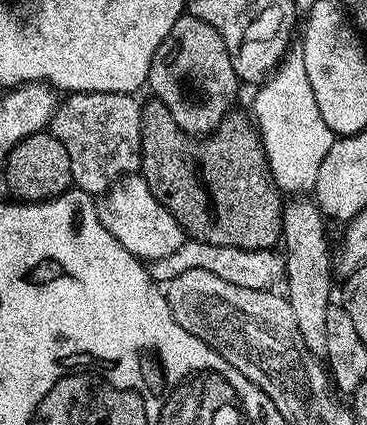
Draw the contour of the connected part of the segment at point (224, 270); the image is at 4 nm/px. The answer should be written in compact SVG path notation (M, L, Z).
M193 239L183 240L172 255L164 255L164 259L149 262L150 276L159 283L176 279L176 275L184 275L184 271L212 271L212 275L220 275L228 283L236 283L236 287L249 289L273 290L274 285L283 280L284 257L274 249L241 249L240 247L224 247Z

